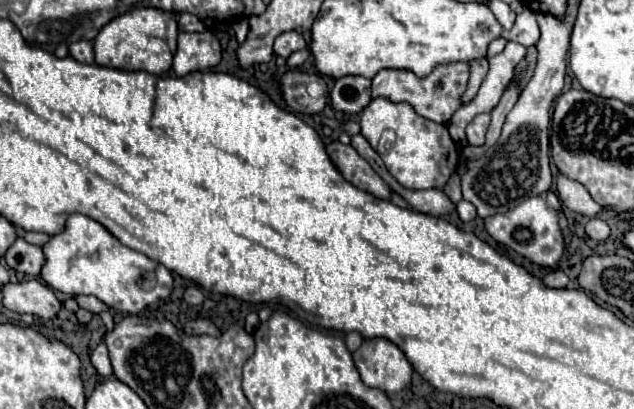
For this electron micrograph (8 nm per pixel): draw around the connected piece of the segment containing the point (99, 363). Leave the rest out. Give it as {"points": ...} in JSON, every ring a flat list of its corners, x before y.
{"points":[[100,342,96,346,96,350,92,352,92,364,94,364,94,368,98,370,100,376,104,376,104,378,110,378,112,376,112,364,110,364,108,348,106,348,104,342]]}

